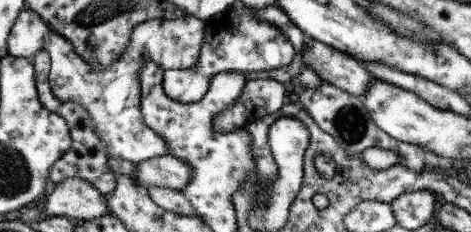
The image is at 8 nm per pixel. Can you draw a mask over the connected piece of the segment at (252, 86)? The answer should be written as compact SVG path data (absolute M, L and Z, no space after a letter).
M270 78L247 80L242 93L210 121L214 131L233 131L277 111L285 102L283 85Z

